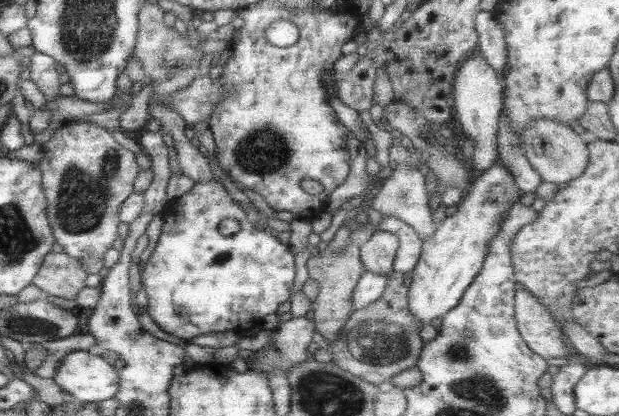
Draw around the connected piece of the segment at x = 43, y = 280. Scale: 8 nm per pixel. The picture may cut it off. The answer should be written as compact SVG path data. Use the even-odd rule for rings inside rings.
M50 252L31 281L43 295L72 300L86 287L87 273L82 264L64 252Z

